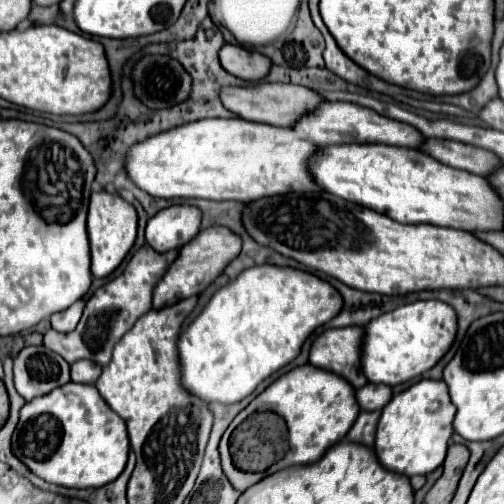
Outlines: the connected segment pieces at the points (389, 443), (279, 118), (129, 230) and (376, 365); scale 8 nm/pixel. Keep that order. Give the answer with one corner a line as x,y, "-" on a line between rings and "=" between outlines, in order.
419,380
411,388
399,392
383,408
377,436
375,452
379,462
391,470
405,476
429,474
443,464
449,438
453,434
455,406
449,400
449,392
443,380
=
263,82
257,86
245,86
245,88
221,88
223,106
227,106
227,110
237,114
239,118
251,120
251,122
263,122
271,126
287,126
287,128
295,124
295,120
299,120
297,118
299,114
311,112
311,108
319,104
319,100
325,100
325,98
319,96
315,90
305,86
293,86
293,84
=
105,190
93,192
89,200
89,216
87,216
87,232
91,242
91,272
95,278
109,276
131,250
137,236
137,212
133,204
123,200
117,194
109,194
=
419,300
395,308
365,326
363,372
369,382
397,386
431,370
453,346
457,336
457,312
441,300

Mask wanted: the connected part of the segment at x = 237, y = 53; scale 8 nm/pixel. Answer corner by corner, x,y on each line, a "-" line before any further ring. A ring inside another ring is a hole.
225,44
219,52
219,58
221,58
221,66
229,74
247,82
263,80
271,68
271,60
267,56
233,44

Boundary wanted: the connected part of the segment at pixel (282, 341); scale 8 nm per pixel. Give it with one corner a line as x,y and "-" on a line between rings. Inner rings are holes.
253,266
243,270
233,282
223,286
179,338
179,358
183,386
205,402
233,404
249,396
265,378
287,366
301,352
303,342
323,324
339,314
343,298
319,276
291,266

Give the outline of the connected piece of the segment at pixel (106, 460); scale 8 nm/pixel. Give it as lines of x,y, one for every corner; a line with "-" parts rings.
69,382
21,408
13,452
39,478
67,488
99,488
123,472
129,454
127,426
93,384

